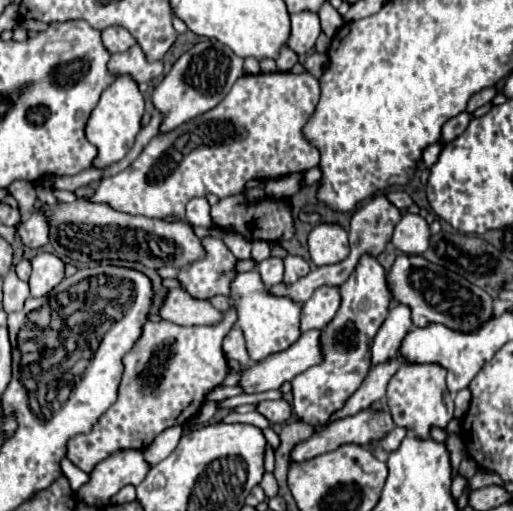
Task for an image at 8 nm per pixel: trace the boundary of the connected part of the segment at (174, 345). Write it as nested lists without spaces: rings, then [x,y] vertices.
[[[229,306],[229,310],[223,312],[221,322],[209,326],[179,326],[165,320],[145,322],[139,340],[123,358],[123,376],[119,382],[119,396],[115,404],[97,420],[97,424],[91,428],[89,434],[73,436],[67,442],[67,458],[83,472],[91,472],[99,462],[103,462],[113,452],[129,448],[145,450],[165,428],[183,426],[185,422],[193,420],[199,414],[203,402],[207,400],[207,394],[213,388],[221,386],[225,376],[229,374],[229,364],[221,344],[235,322],[237,322],[235,306]]]

